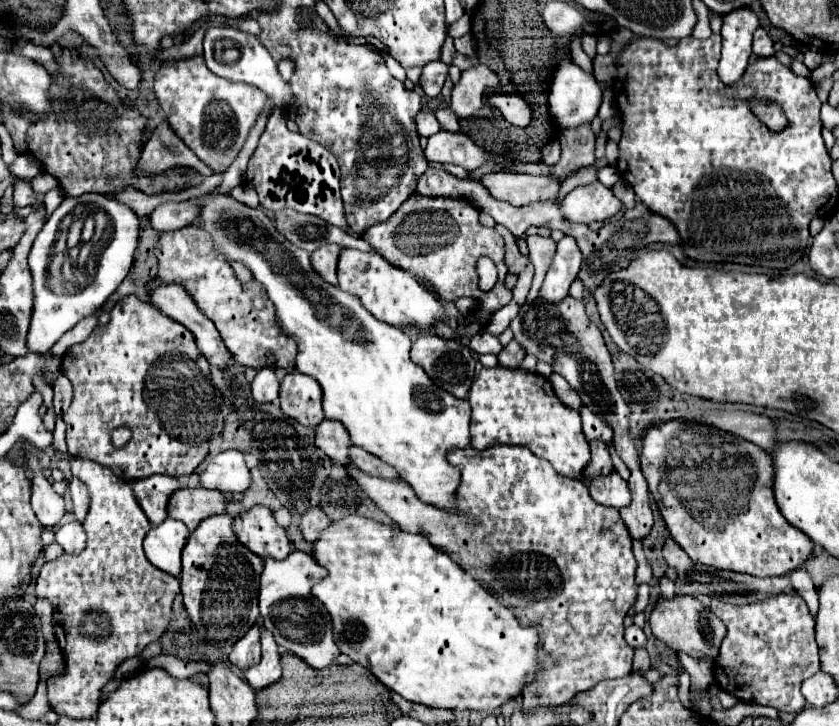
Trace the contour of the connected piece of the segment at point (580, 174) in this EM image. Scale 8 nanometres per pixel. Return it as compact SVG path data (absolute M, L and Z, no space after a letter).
M603 157L597 160L595 164L578 169L573 175L566 177L560 187L558 202L561 202L575 187L595 182L597 180L597 170L600 167L597 164L598 162L602 162L603 166L609 165L607 158Z

